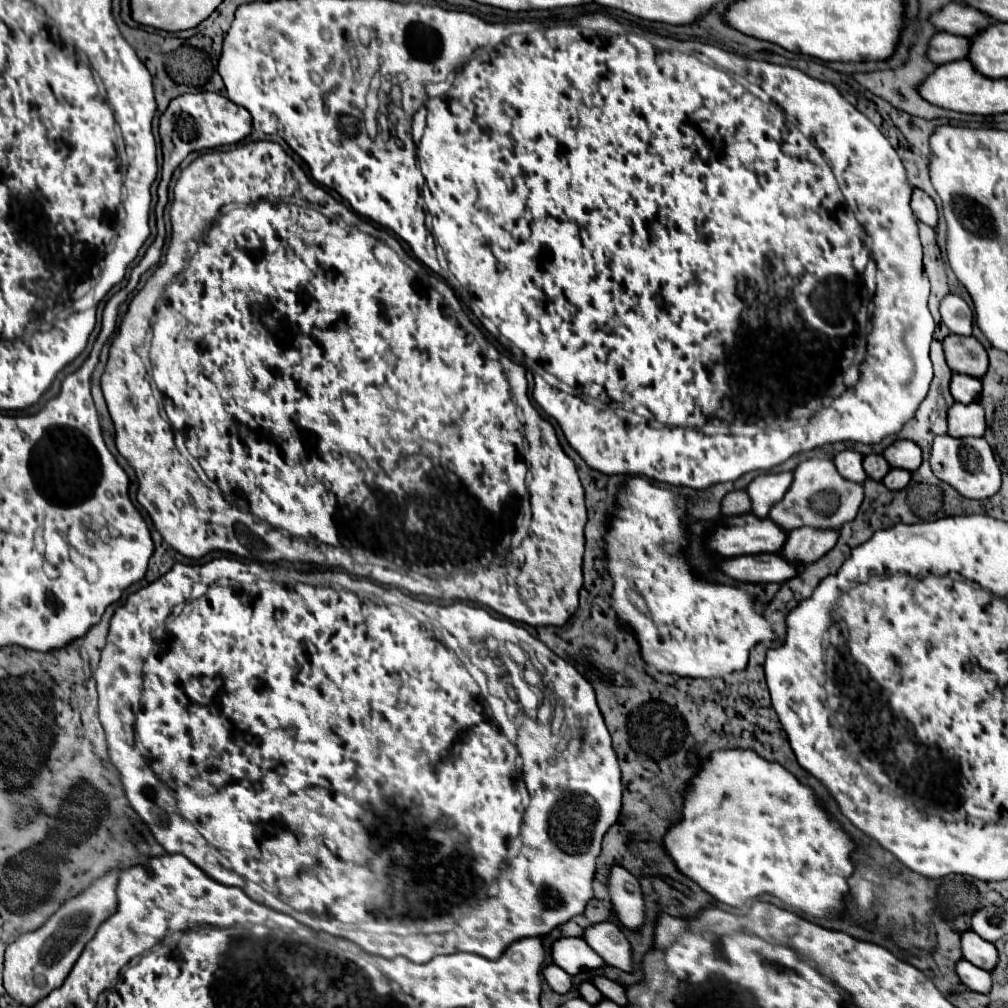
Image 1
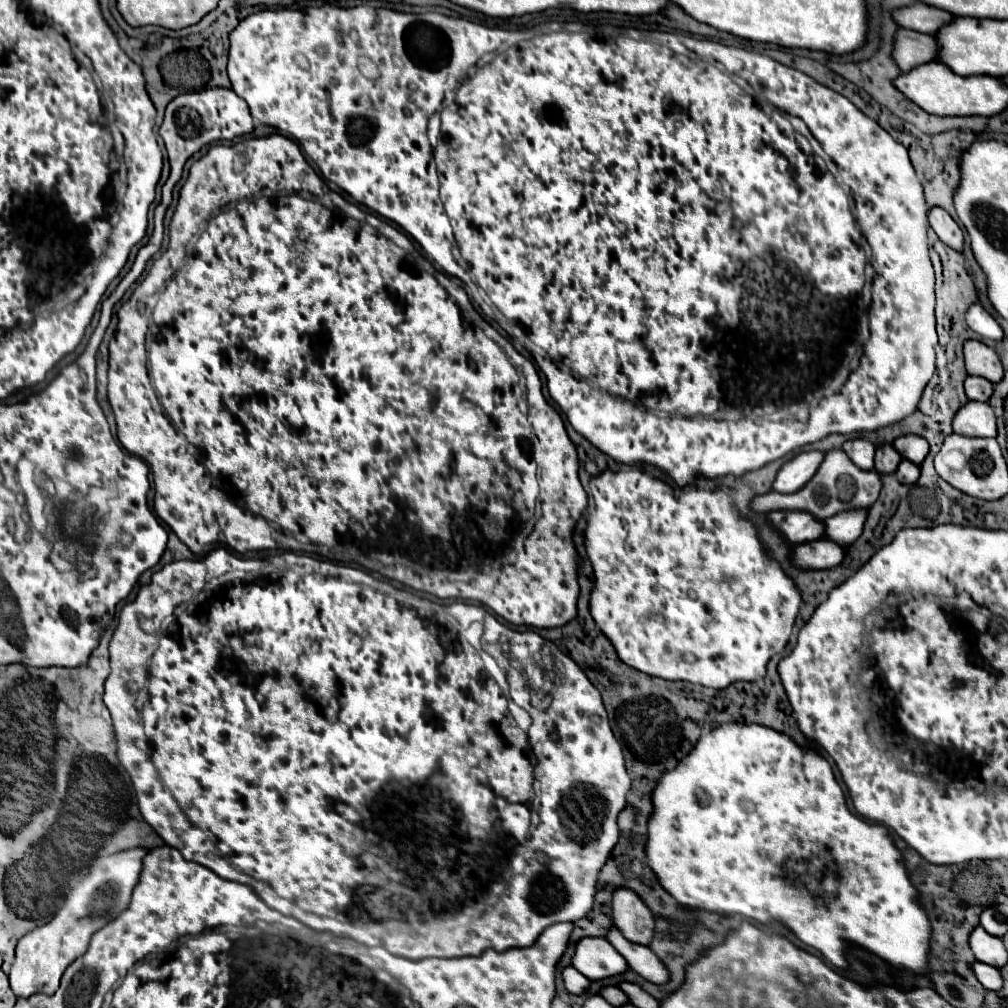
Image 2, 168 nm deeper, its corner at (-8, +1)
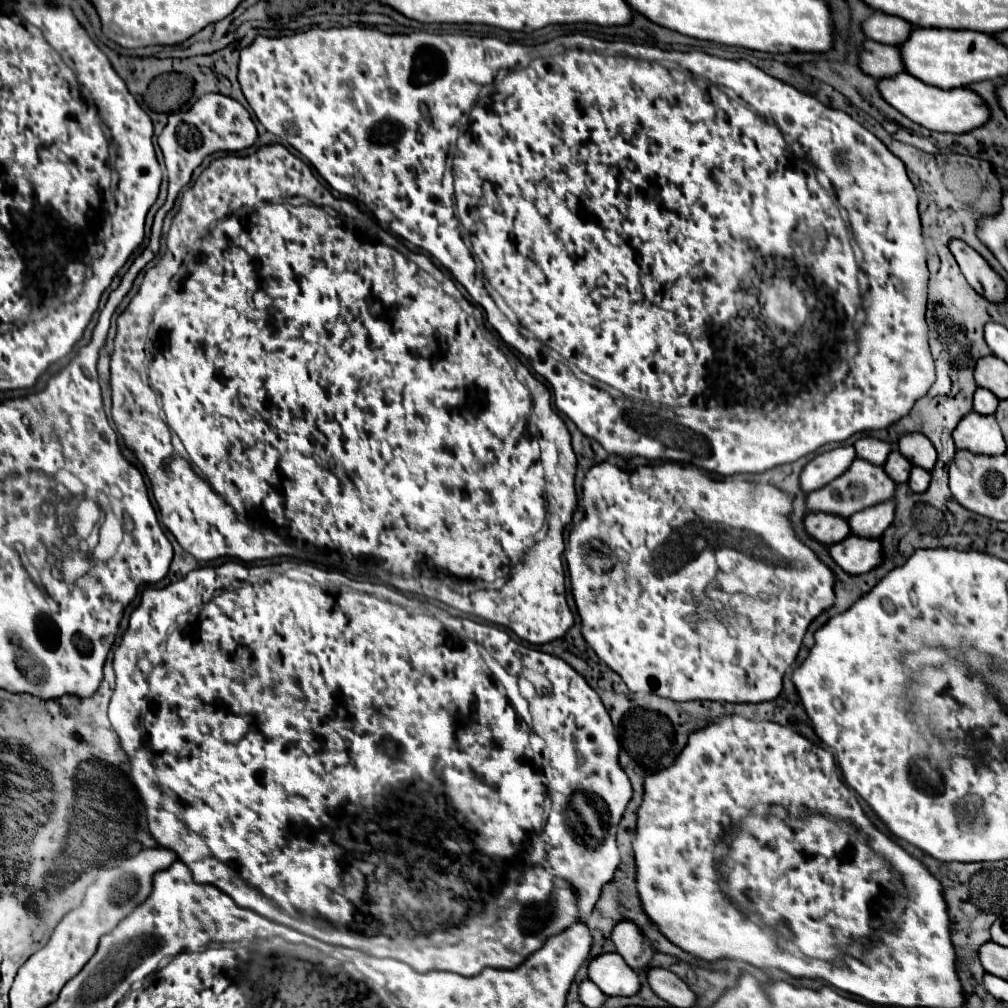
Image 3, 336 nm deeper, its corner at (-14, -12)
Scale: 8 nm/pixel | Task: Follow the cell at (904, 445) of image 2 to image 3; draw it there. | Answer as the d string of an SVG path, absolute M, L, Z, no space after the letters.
M904 434L898 440L898 448L912 464L920 468L932 470L932 466L936 464L936 448L924 434Z

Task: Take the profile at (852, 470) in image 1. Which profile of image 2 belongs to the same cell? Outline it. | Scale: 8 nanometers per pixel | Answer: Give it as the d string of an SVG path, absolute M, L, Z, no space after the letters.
M866 439L846 441L842 449L856 467L860 467L864 471L874 469L874 445L870 441L866 441Z

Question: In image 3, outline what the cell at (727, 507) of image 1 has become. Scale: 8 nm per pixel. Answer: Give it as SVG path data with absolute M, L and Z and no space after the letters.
M856 458L852 462L852 466L840 478L832 480L830 484L826 484L820 490L810 492L808 500L806 500L806 508L808 510L824 510L830 514L840 514L844 518L850 518L854 512L860 512L864 508L870 508L874 504L880 504L880 502L892 498L894 490L896 490L896 482L892 482L892 478L884 472L882 466L876 466L862 458Z

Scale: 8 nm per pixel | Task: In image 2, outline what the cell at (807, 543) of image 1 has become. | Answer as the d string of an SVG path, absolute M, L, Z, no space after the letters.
M838 513L824 521L824 537L834 541L836 545L852 545L862 533L862 521L866 521L866 513Z

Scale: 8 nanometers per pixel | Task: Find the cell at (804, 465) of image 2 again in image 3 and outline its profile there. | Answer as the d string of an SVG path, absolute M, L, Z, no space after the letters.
M840 446L830 452L818 454L802 470L802 476L800 476L802 490L808 494L808 492L818 490L824 484L832 482L834 478L844 474L844 470L848 470L848 466L854 462L854 458L856 458L854 446Z

